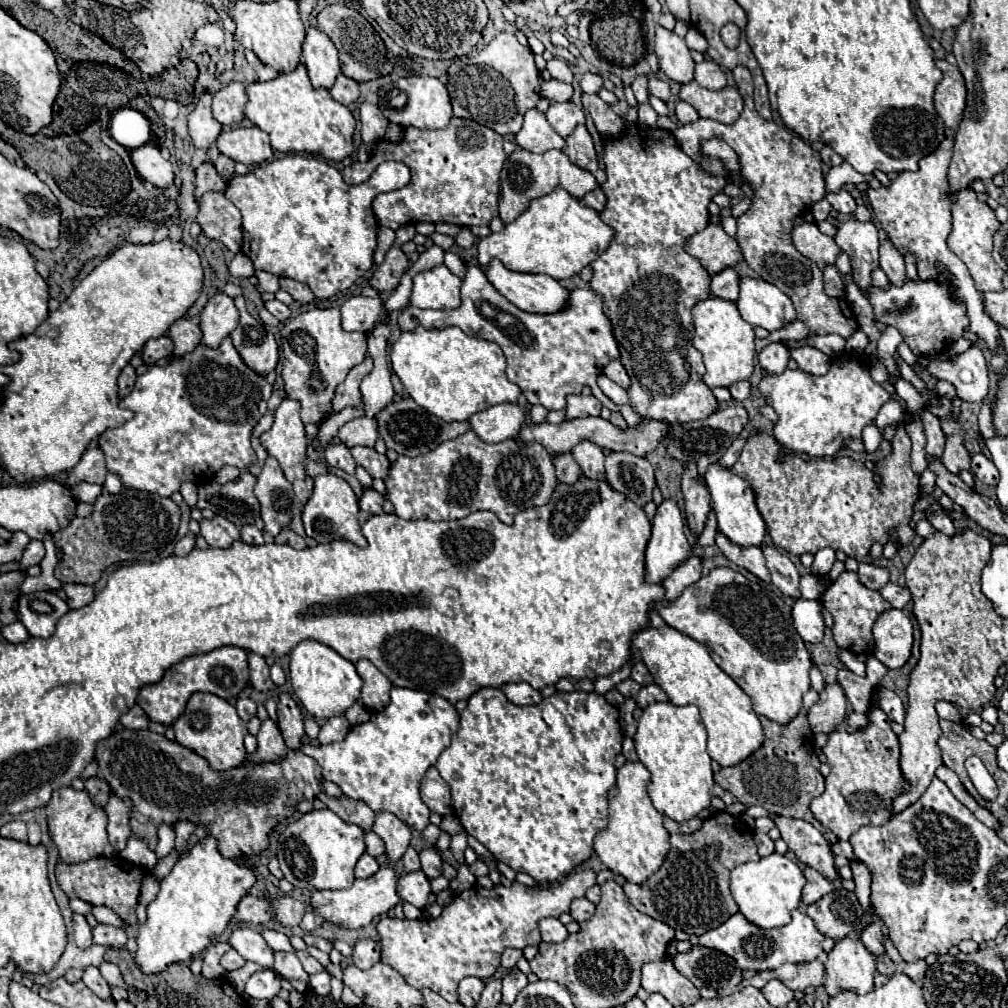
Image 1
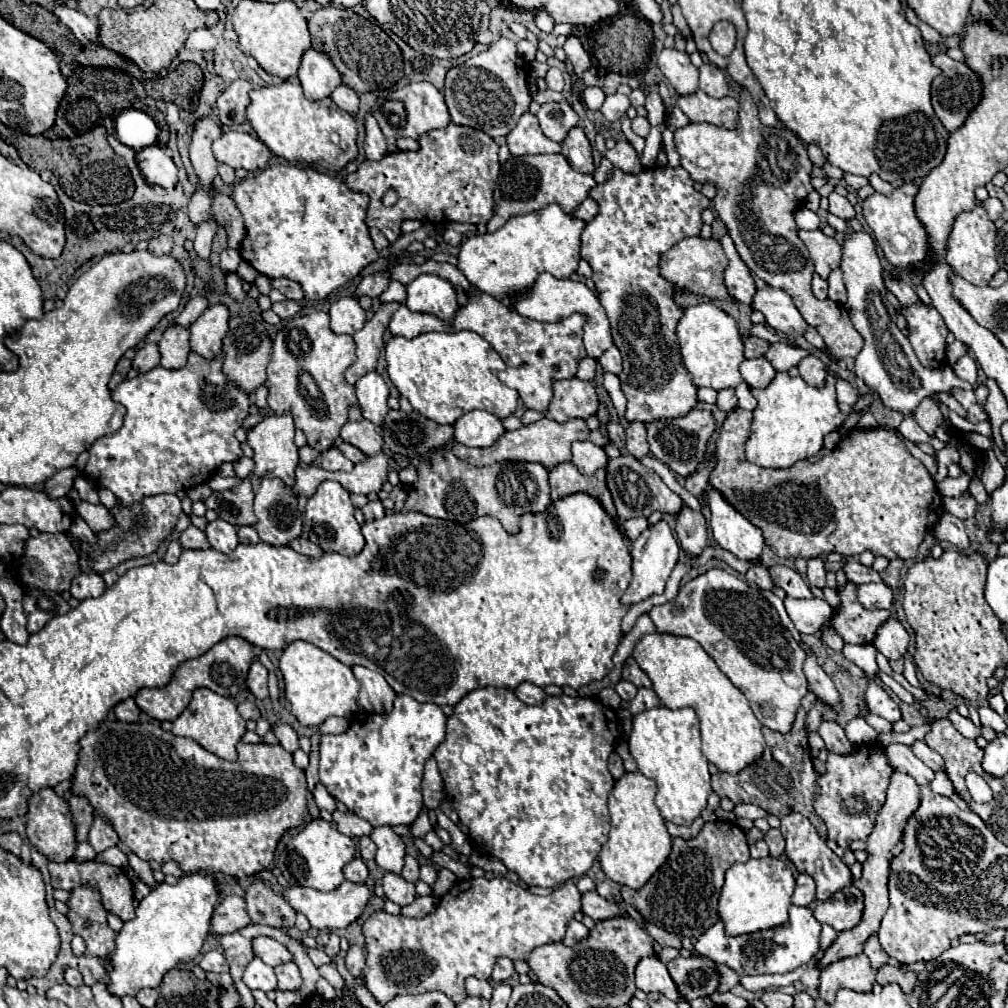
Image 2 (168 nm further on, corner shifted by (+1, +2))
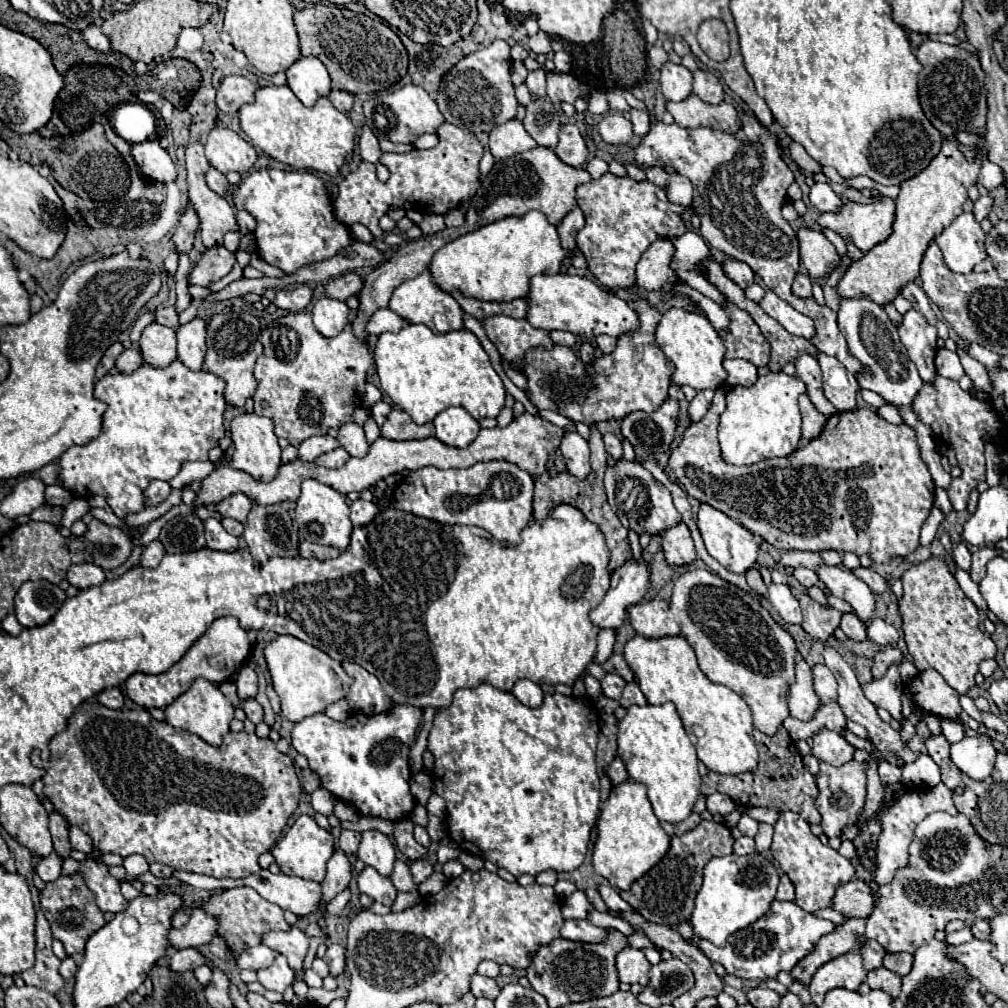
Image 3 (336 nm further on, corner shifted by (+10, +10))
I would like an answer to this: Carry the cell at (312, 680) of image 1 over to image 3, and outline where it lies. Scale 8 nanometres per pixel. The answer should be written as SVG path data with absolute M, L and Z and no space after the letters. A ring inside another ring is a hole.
M278 635L266 645L264 655L272 675L272 687L282 703L282 715L292 723L298 723L314 713L322 713L330 703L344 699L352 685L352 679L346 675L340 661L334 661L324 651L292 635Z

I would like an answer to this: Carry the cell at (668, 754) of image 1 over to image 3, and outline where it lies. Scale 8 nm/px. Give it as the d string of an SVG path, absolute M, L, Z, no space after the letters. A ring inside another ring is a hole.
M664 703L664 705L632 705L626 713L626 717L618 723L618 757L626 763L628 775L638 781L644 783L648 787L648 799L654 807L654 815L660 821L670 821L670 823L678 823L684 821L690 813L692 807L700 795L700 773L698 773L698 757L696 757L696 749L690 743L682 719L674 707L674 703Z

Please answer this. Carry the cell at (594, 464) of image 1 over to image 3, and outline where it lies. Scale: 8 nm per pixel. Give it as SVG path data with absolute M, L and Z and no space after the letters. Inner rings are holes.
M566 431L560 443L562 457L566 461L566 469L576 477L586 477L590 473L590 451L588 441L580 437L576 431Z

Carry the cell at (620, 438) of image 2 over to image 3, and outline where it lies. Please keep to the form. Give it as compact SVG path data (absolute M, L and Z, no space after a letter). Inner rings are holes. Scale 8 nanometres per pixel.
M606 433L604 435L604 445L606 445L608 455L612 455L614 459L622 457L622 441L614 433Z

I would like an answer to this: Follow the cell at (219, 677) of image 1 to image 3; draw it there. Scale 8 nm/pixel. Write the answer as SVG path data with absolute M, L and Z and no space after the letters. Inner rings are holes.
M220 617L186 651L186 655L178 663L174 663L166 673L160 673L160 675L144 675L144 673L132 675L126 681L126 695L136 705L140 705L144 709L152 709L152 707L166 709L178 695L188 691L192 681L198 679L198 677L204 677L212 683L228 681L238 671L238 667L244 665L244 661L248 659L248 653L250 653L250 641L248 641L246 631L238 625L238 621L234 617Z

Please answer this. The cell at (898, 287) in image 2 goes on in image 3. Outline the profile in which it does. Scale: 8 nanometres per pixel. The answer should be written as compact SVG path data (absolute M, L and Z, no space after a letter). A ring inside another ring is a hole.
M914 281L906 283L906 285L900 289L900 295L902 295L904 299L908 299L908 301L914 305L916 311L920 311L922 315L926 315L926 319L928 319L932 325L936 323L936 315L934 315L934 311L930 309L930 301L928 301L926 293L924 293Z

